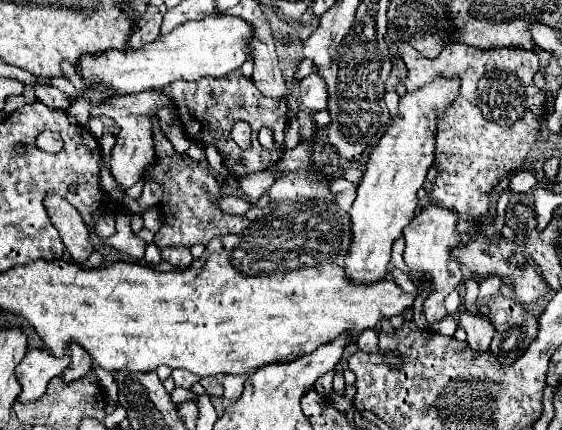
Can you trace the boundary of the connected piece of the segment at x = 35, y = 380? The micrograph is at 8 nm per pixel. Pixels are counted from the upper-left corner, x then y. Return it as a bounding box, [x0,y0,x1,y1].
[17,349,69,403]

